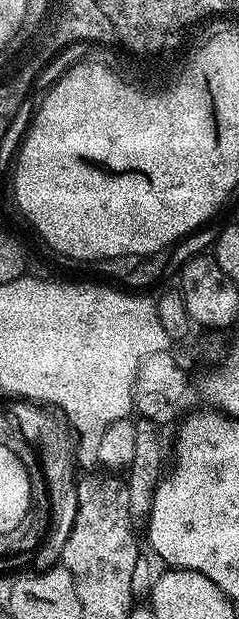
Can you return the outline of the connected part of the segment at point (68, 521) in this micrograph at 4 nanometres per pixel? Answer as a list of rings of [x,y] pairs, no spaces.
[[[28,399],[18,400],[16,404],[16,428],[20,436],[39,450],[41,470],[49,492],[49,527],[45,531],[45,536],[41,538],[40,545],[32,554],[32,568],[37,571],[54,569],[61,560],[63,547],[67,547],[67,539],[71,539],[71,527],[75,527],[75,511],[79,511],[79,495],[77,494],[79,465],[75,460],[75,441],[71,436],[70,426],[60,412]]]

